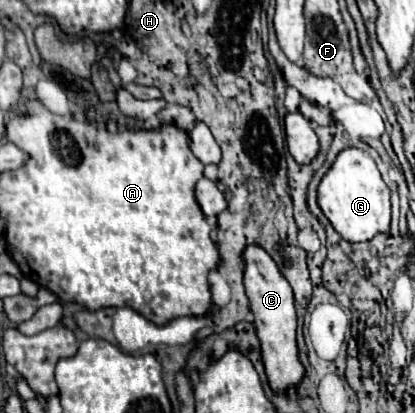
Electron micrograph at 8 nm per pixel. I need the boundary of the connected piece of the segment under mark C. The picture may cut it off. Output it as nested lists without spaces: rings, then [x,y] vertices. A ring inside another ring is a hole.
[[[249,244],[243,250],[243,282],[249,298],[251,312],[255,316],[253,324],[257,330],[257,338],[261,342],[261,356],[265,364],[265,372],[269,378],[269,384],[275,392],[285,392],[289,386],[297,386],[303,378],[303,364],[297,356],[297,342],[295,342],[295,304],[293,304],[293,290],[285,276],[279,272],[275,260],[261,248],[259,244]]]

